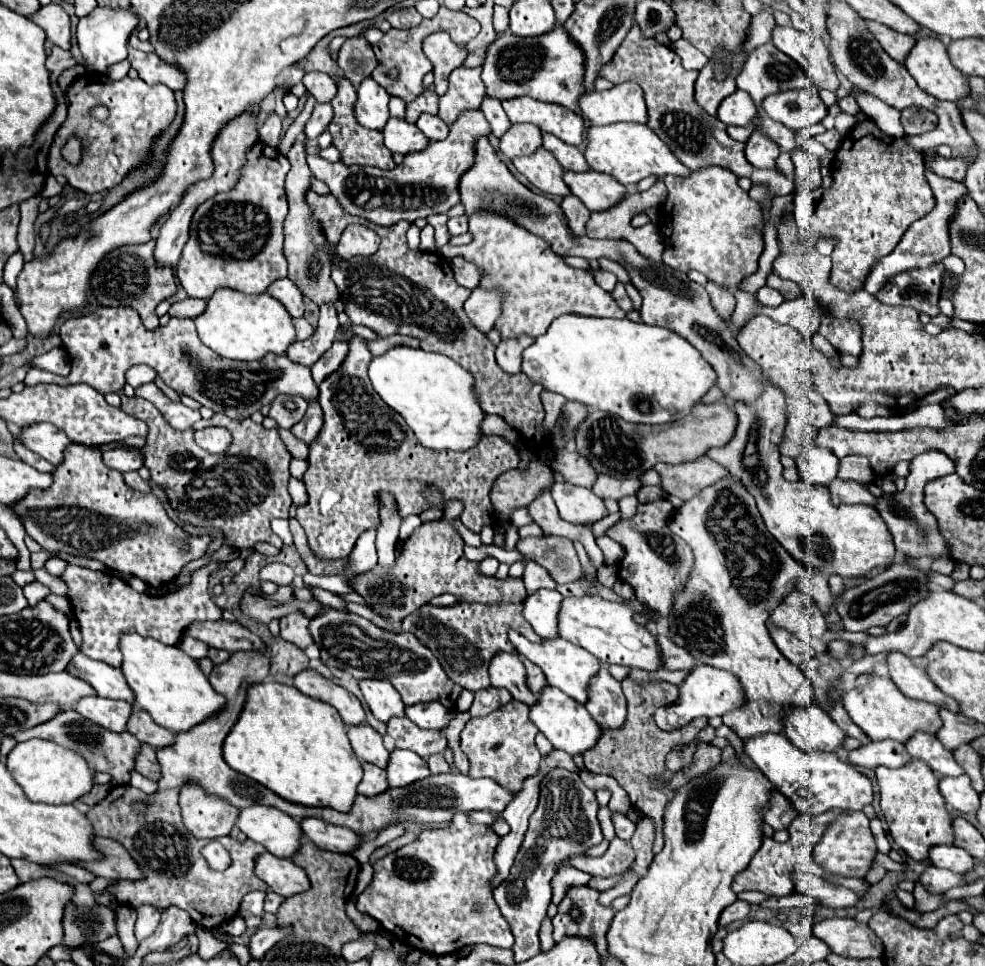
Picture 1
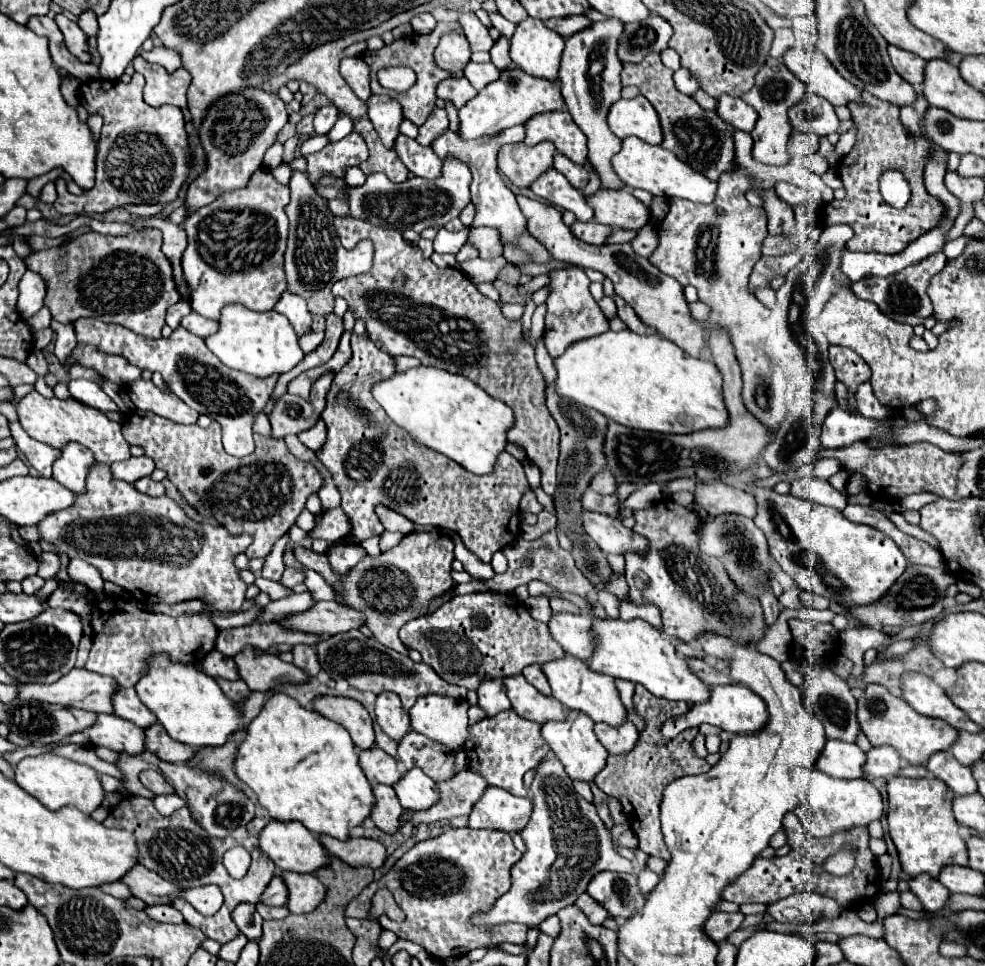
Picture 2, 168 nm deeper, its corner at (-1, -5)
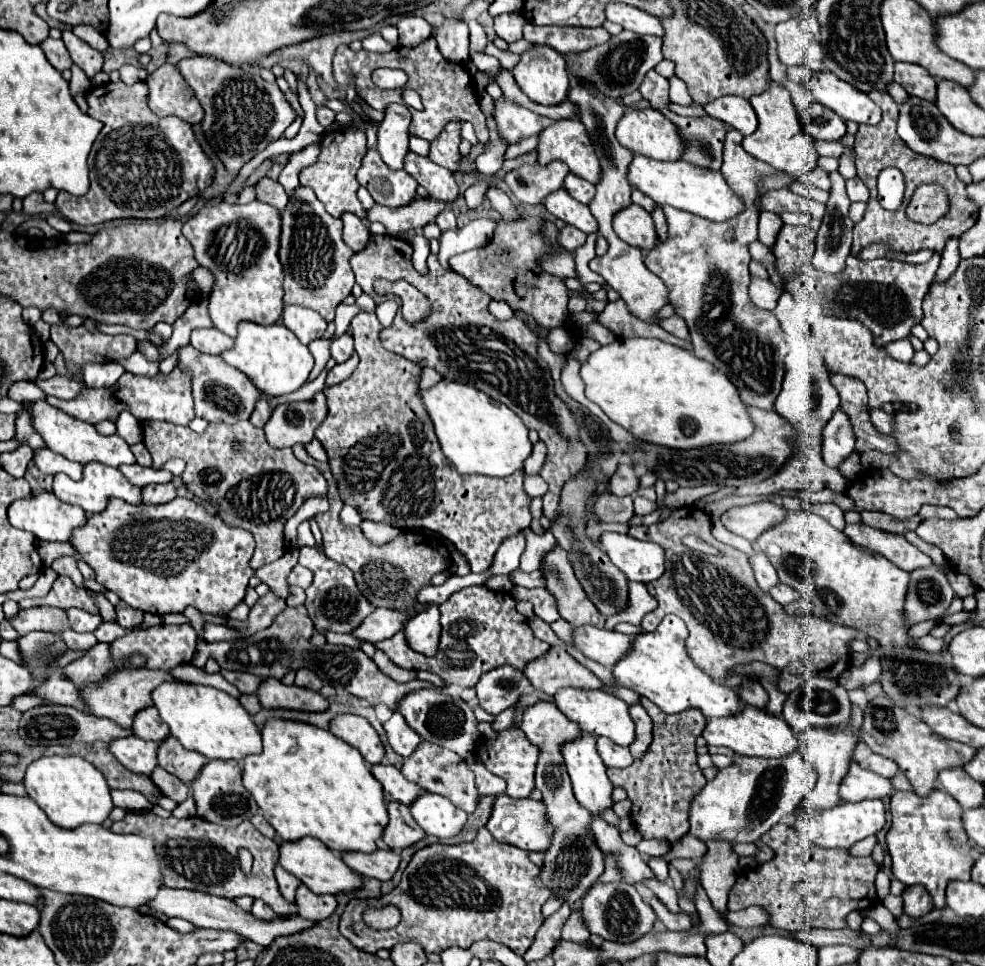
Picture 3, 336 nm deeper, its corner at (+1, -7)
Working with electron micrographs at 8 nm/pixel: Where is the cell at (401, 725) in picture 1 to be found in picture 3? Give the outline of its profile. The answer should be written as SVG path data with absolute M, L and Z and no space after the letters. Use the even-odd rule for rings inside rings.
M420 741L418 749L414 749L414 753L404 759L404 765L400 771L408 781L414 781L416 785L420 785L426 791L448 797L454 805L458 805L466 813L472 813L480 799L476 793L476 787L474 787L474 773L466 767L462 757L458 757L456 753L452 753L448 749L442 749L440 745Z

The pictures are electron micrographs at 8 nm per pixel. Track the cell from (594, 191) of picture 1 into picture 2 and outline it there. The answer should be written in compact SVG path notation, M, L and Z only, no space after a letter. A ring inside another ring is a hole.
M628 189L596 191L586 199L594 207L594 219L620 229L642 229L650 221L650 211Z

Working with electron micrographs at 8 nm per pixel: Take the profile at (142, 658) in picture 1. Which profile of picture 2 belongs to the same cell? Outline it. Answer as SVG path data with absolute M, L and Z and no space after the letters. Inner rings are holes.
M156 655L150 661L150 671L136 683L136 693L174 741L196 749L220 747L236 731L244 731L244 721L238 707L222 693L214 677L196 671L194 665L170 663L166 655Z

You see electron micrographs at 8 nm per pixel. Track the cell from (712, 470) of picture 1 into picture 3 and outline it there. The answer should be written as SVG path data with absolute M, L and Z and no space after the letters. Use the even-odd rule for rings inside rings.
M752 503L744 507L732 507L720 515L724 527L748 541L756 541L760 533L782 521L784 507L774 503Z

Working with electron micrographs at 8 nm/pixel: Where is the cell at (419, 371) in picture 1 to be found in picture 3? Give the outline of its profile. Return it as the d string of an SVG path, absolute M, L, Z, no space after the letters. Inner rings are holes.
M440 381L438 385L432 385L430 389L420 389L422 405L432 419L434 433L438 437L438 443L448 457L448 461L458 469L458 473L464 475L488 475L488 477L508 477L516 469L522 469L524 459L532 451L532 443L528 441L528 431L520 417L510 411L506 405L490 399L486 393L482 393L476 387L470 387L466 383L458 381Z

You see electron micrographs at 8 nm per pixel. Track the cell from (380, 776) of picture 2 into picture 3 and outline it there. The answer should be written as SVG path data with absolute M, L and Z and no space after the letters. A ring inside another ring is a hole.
M378 763L378 765L370 765L370 771L382 783L386 801L400 801L404 805L410 805L422 793L422 789L406 781L406 777L394 765Z

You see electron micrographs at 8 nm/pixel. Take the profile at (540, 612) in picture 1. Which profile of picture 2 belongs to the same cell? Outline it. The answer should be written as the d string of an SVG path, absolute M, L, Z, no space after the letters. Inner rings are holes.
M558 613L552 615L548 629L552 637L564 647L566 653L588 661L596 647L596 637L592 633L592 619L590 615L572 615L572 613Z

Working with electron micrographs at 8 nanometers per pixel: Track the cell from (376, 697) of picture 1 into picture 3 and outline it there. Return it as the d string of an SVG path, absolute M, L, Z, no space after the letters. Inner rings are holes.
M394 711L392 717L382 727L386 731L390 747L402 757L408 757L416 749L416 745L420 743L418 733L404 721L404 717L398 711Z

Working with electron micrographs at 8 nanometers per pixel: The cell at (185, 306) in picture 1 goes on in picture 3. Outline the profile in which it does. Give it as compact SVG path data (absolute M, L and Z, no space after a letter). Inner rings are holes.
M206 327L194 329L192 337L190 337L190 343L194 347L198 347L198 351L210 353L210 355L220 355L224 349L232 347L232 339L226 337L226 335L222 335L214 327L210 327L210 329L206 329Z

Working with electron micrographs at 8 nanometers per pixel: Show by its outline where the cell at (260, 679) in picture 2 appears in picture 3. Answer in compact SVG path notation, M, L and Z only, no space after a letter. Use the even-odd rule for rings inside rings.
M264 677L262 685L258 685L258 697L262 707L276 709L304 709L304 711L324 711L328 707L328 699L320 693L298 687L298 685L284 685L280 679Z

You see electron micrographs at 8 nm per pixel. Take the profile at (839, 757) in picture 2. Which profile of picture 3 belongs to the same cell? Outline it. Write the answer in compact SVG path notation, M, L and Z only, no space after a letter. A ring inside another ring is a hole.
M850 761L850 771L842 779L840 797L846 801L862 801L862 799L882 799L892 795L894 787L886 777L878 777L868 769L860 767L856 761Z

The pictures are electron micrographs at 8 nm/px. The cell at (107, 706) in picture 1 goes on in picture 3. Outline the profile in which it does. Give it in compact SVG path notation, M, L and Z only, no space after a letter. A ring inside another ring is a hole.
M130 735L130 737L110 741L108 749L124 767L128 767L134 773L150 775L156 767L158 743L154 741L144 741L144 739L138 739L136 735Z

